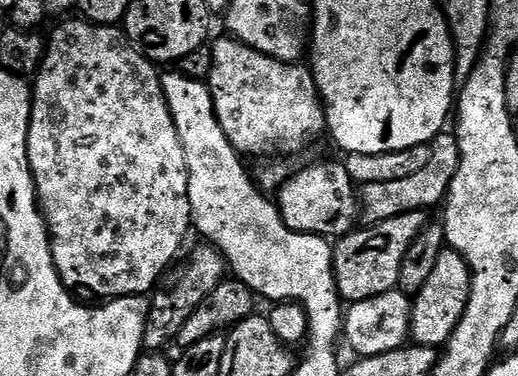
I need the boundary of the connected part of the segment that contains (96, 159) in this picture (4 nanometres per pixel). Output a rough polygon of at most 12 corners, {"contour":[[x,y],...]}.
{"contour":[[62,23],[28,163],[65,286],[144,296],[188,230],[161,71]]}

